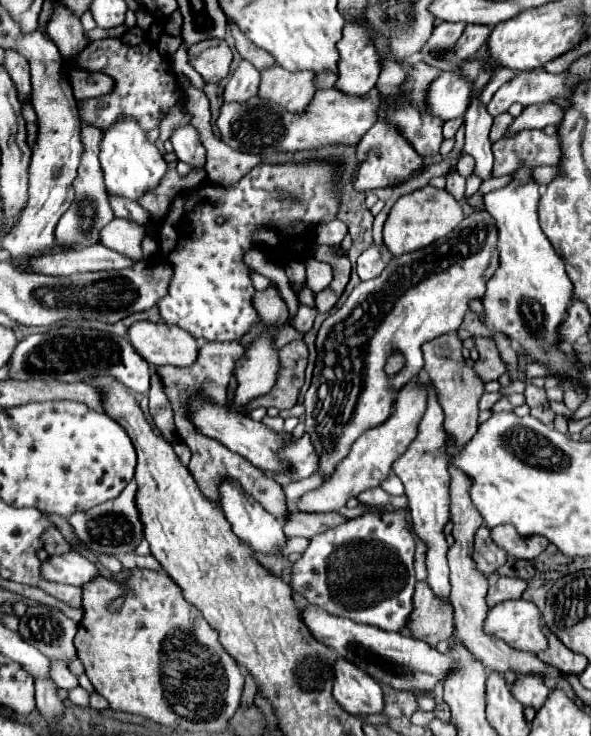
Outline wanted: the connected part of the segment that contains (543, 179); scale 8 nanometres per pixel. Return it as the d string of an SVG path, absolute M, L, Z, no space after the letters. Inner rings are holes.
M539 166L533 170L533 178L541 186L547 186L547 182L551 182L551 178L555 178L555 174L559 174L557 166Z

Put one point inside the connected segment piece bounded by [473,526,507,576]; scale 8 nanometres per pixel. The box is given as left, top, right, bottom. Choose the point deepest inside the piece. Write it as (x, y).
(488, 555)

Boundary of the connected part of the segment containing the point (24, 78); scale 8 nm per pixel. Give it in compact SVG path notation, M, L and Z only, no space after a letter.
M7 50L7 64L5 64L15 88L17 88L17 96L21 104L31 104L31 74L29 74L29 66L27 60L21 54L15 54L11 50Z

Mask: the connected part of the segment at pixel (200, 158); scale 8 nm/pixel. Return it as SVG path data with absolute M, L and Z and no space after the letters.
M187 124L187 126L177 128L169 140L179 160L193 164L197 168L205 166L205 146L201 144L201 136L195 126Z

